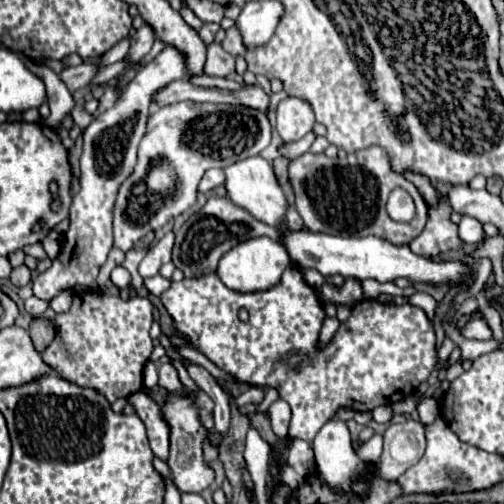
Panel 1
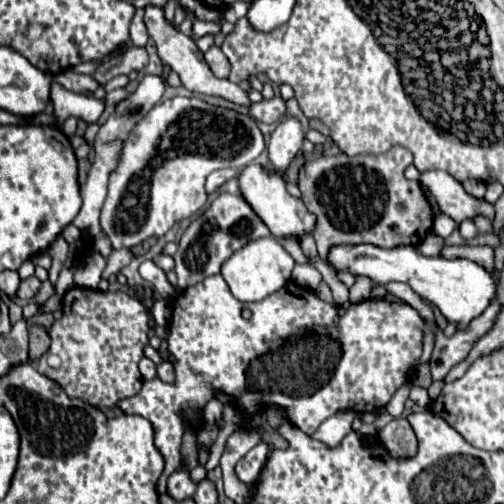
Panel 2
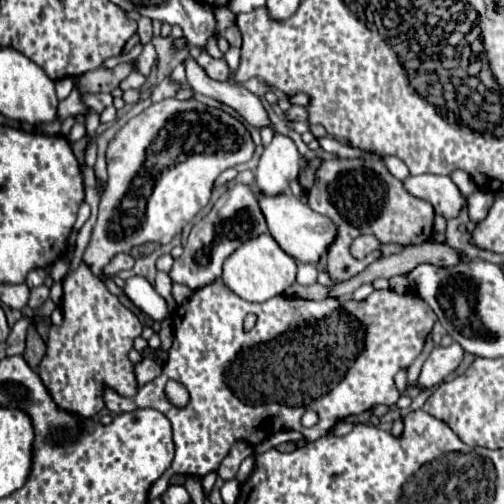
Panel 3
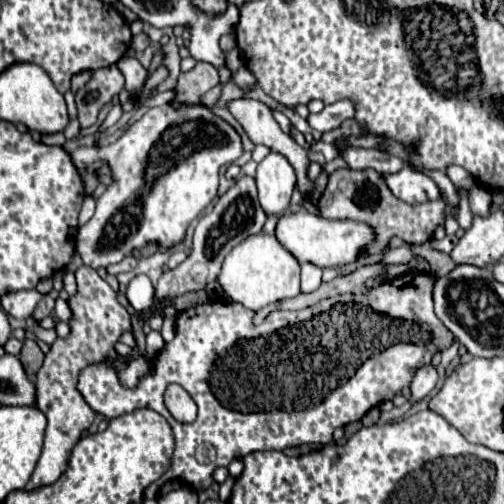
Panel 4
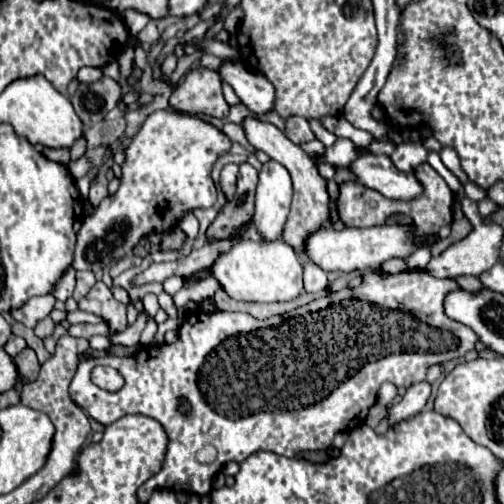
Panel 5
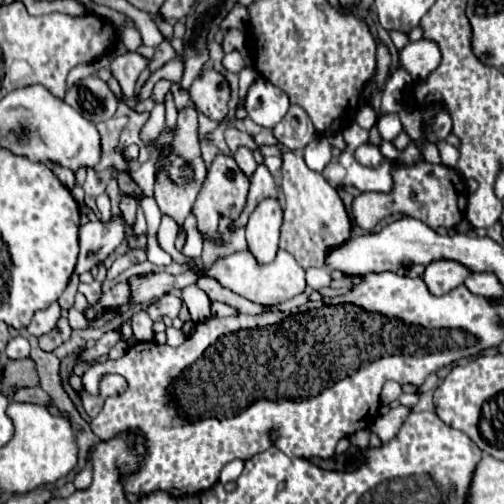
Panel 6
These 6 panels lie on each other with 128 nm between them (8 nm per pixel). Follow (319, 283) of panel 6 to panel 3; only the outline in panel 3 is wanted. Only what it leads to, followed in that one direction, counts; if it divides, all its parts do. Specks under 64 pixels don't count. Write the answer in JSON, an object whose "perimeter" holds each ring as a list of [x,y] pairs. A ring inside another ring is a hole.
{"perimeter":[[[298,264],[298,274],[296,274],[296,282],[302,286],[310,286],[314,284],[318,278],[318,270],[314,264]]]}

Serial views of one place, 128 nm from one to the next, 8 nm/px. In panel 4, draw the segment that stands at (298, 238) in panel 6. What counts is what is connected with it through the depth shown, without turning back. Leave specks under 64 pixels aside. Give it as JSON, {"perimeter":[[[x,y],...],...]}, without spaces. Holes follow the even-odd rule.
{"perimeter":[[[252,98],[230,100],[226,104],[226,108],[242,124],[242,128],[248,132],[248,136],[254,144],[264,144],[270,150],[288,156],[290,164],[296,168],[298,186],[300,186],[302,194],[308,194],[312,190],[312,182],[306,178],[306,168],[310,162],[308,154],[288,134],[282,132],[282,128],[278,126],[278,122],[272,116],[272,110],[264,102],[252,100]]]}

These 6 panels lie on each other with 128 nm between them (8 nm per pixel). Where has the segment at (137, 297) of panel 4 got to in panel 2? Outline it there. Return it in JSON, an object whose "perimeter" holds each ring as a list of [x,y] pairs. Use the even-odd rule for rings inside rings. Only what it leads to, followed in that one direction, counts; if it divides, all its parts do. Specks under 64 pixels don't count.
{"perimeter":[[[156,300],[152,314],[154,314],[154,320],[156,320],[158,326],[166,326],[168,320],[170,320],[170,306],[168,306],[168,302]]]}

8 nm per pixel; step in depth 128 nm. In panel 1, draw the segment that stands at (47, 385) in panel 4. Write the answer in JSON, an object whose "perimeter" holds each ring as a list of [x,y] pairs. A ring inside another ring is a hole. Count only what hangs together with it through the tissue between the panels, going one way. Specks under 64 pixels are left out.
{"perimeter":[[[78,292],[74,294],[72,306],[64,314],[56,314],[56,340],[42,352],[44,360],[66,380],[78,384],[96,388],[102,392],[108,402],[114,402],[122,396],[130,396],[138,390],[142,390],[142,370],[144,364],[150,360],[150,354],[154,350],[152,338],[150,338],[150,326],[152,326],[152,310],[148,298],[132,296],[128,300],[122,300],[118,296],[110,294],[96,294],[96,292]]]}

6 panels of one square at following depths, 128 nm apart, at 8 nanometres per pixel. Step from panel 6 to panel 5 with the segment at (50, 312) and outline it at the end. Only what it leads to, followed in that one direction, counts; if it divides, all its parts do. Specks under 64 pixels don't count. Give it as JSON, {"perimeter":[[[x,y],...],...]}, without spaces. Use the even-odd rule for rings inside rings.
{"perimeter":[[[44,294],[44,296],[34,296],[30,300],[26,300],[20,308],[12,308],[10,316],[16,322],[22,322],[28,328],[34,328],[38,320],[46,318],[50,314],[50,310],[54,308],[56,298],[52,294]]]}

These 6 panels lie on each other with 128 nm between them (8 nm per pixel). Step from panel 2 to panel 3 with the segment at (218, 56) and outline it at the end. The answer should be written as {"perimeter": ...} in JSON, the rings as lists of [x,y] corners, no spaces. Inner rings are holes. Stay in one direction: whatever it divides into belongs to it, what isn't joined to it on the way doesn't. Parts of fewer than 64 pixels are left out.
{"perimeter":[[[202,52],[198,56],[198,64],[208,72],[210,78],[214,80],[228,80],[230,76],[230,68],[226,64],[224,58],[212,58],[208,52]]]}

